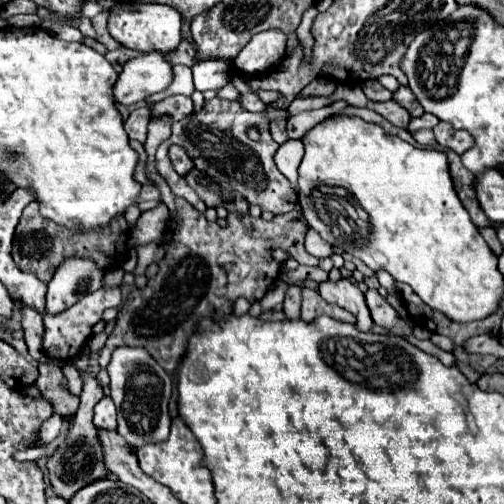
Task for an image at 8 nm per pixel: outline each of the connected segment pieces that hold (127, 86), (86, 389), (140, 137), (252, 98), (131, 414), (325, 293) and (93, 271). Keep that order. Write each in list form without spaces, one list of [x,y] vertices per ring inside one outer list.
[[[146,53],[130,59],[112,87],[114,103],[134,105],[164,91],[172,81],[172,67],[162,53]]]
[[[80,373],[82,379],[84,379],[84,387],[82,387],[82,393],[80,393],[80,407],[78,411],[74,413],[74,419],[72,419],[72,425],[70,425],[70,431],[66,435],[66,449],[68,451],[60,451],[60,457],[58,457],[58,451],[48,457],[46,461],[46,467],[50,471],[50,483],[52,483],[52,489],[58,497],[70,501],[70,497],[74,497],[76,489],[82,489],[82,485],[90,485],[90,481],[98,481],[102,477],[108,477],[108,469],[104,465],[104,457],[102,457],[102,445],[98,441],[98,427],[92,423],[92,415],[94,415],[94,405],[102,399],[102,387],[98,385],[96,377],[88,375],[88,373]]]
[[[144,105],[144,107],[136,109],[128,117],[128,121],[124,123],[124,129],[126,129],[130,139],[136,139],[136,141],[144,143],[146,141],[146,127],[148,127],[148,123],[150,123],[150,107]]]
[[[244,93],[244,95],[240,97],[240,105],[242,105],[246,111],[252,111],[252,113],[266,109],[266,105],[262,103],[262,99],[260,99],[258,95],[254,95],[254,93]]]
[[[116,347],[112,353],[112,359],[108,363],[108,375],[110,375],[110,397],[118,409],[118,433],[126,439],[126,443],[134,449],[146,445],[146,443],[156,443],[156,441],[166,441],[170,433],[170,417],[168,417],[168,401],[172,395],[172,379],[170,375],[150,357],[150,353],[142,347]]]
[[[340,279],[340,281],[324,281],[318,285],[318,293],[328,301],[328,303],[336,303],[342,309],[350,311],[356,315],[358,323],[356,327],[360,331],[370,331],[372,329],[372,317],[364,299],[364,293],[348,279]]]
[[[66,257],[48,283],[46,313],[54,315],[66,311],[86,293],[98,291],[102,287],[102,279],[104,271],[98,269],[98,265],[94,265],[88,257]]]

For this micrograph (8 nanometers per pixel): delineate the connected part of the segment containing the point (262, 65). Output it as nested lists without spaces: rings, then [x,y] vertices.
[[[268,29],[250,39],[250,43],[236,57],[236,67],[248,75],[262,73],[278,65],[284,57],[286,35],[280,29]]]

